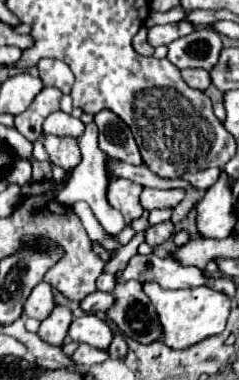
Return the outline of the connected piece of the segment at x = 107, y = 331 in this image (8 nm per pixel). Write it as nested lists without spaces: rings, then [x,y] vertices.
[[[83,314],[81,318],[73,318],[73,322],[69,324],[69,332],[67,336],[75,342],[85,342],[91,344],[95,348],[107,348],[111,344],[111,328],[105,320],[101,320],[97,314]]]

